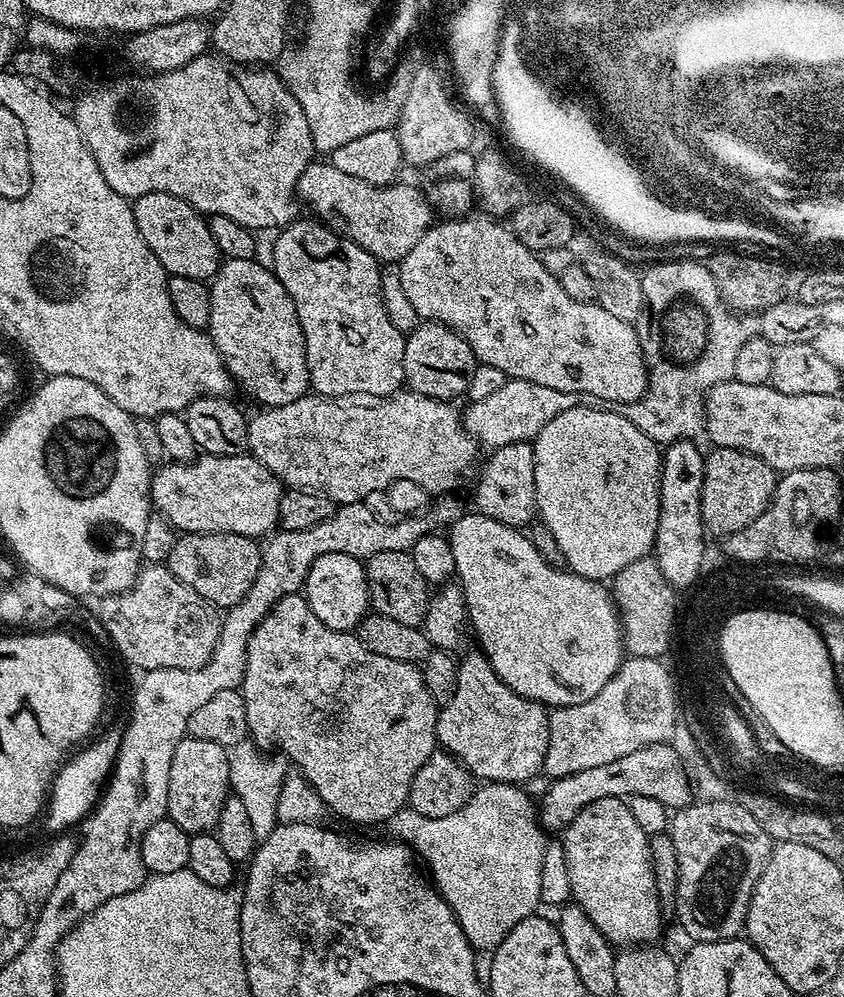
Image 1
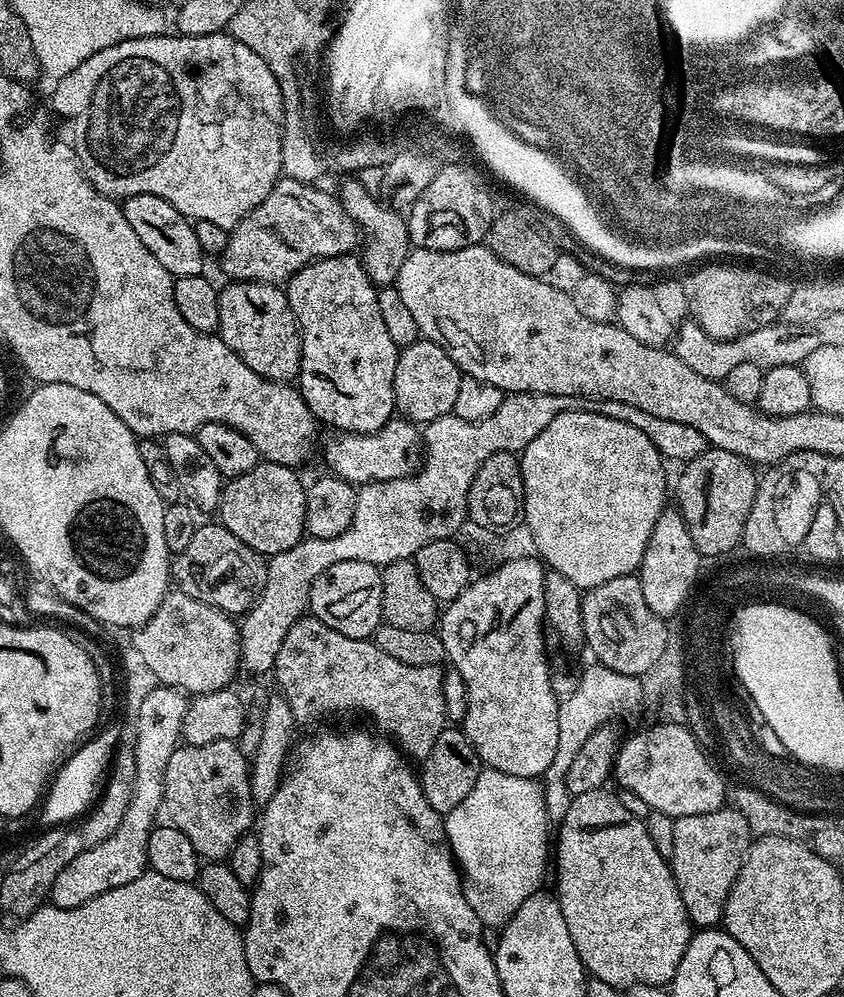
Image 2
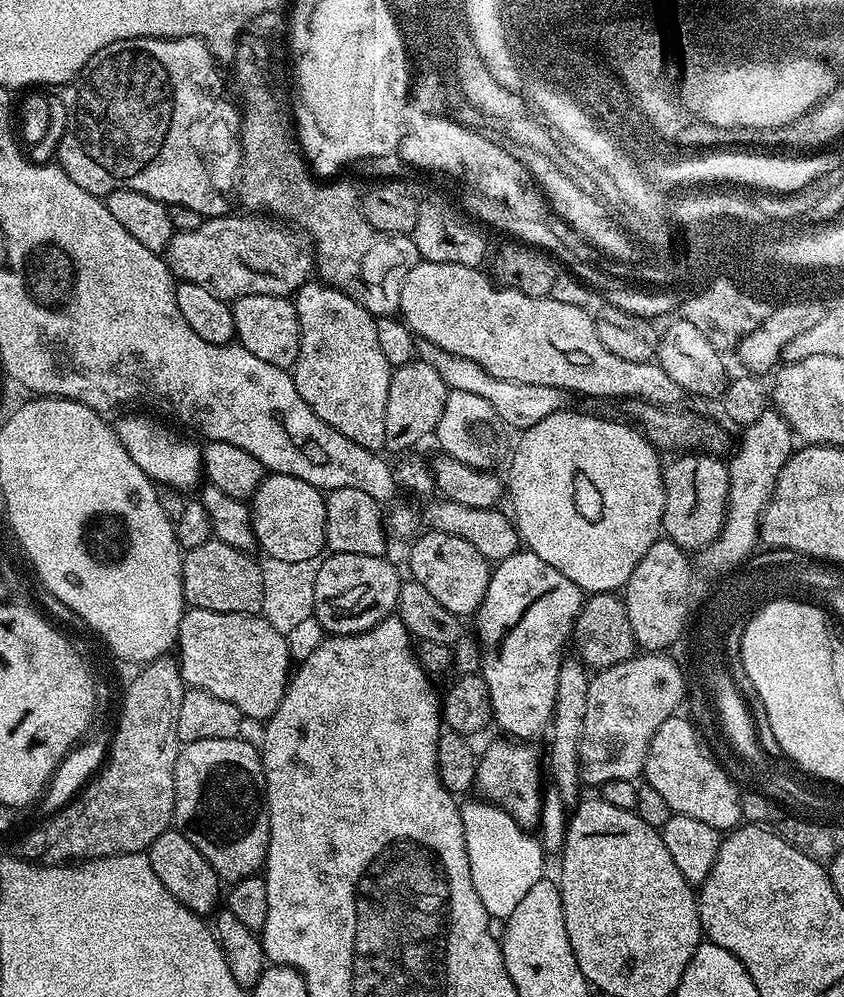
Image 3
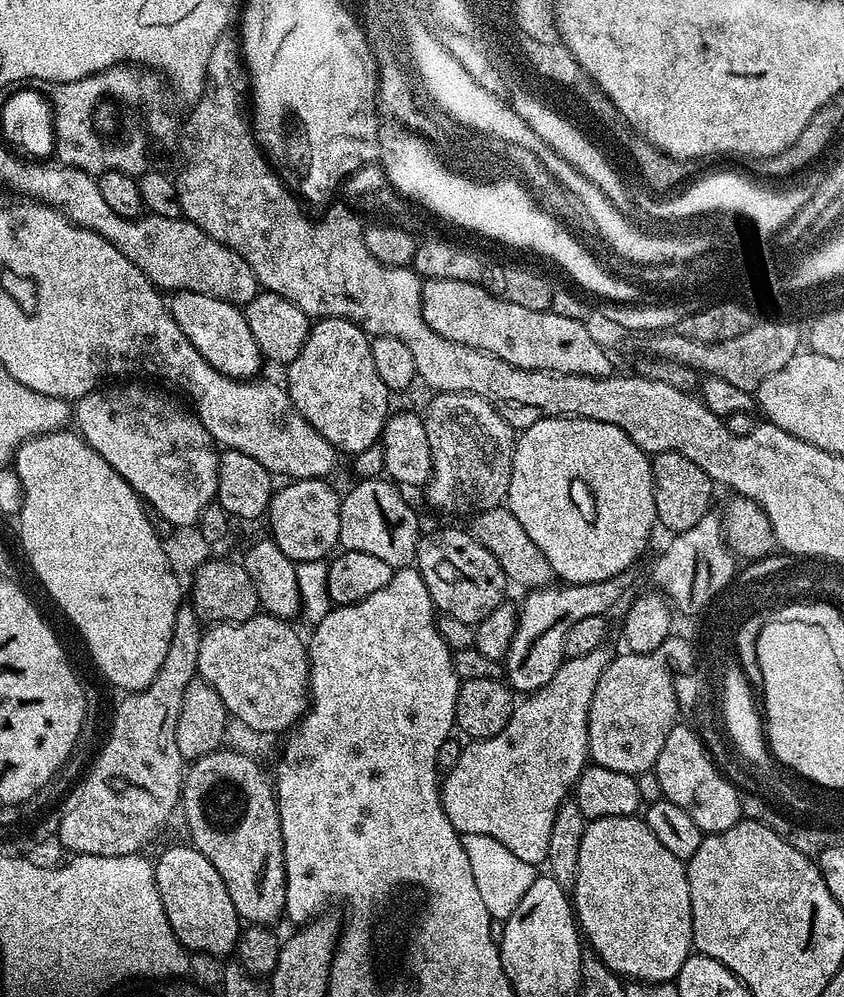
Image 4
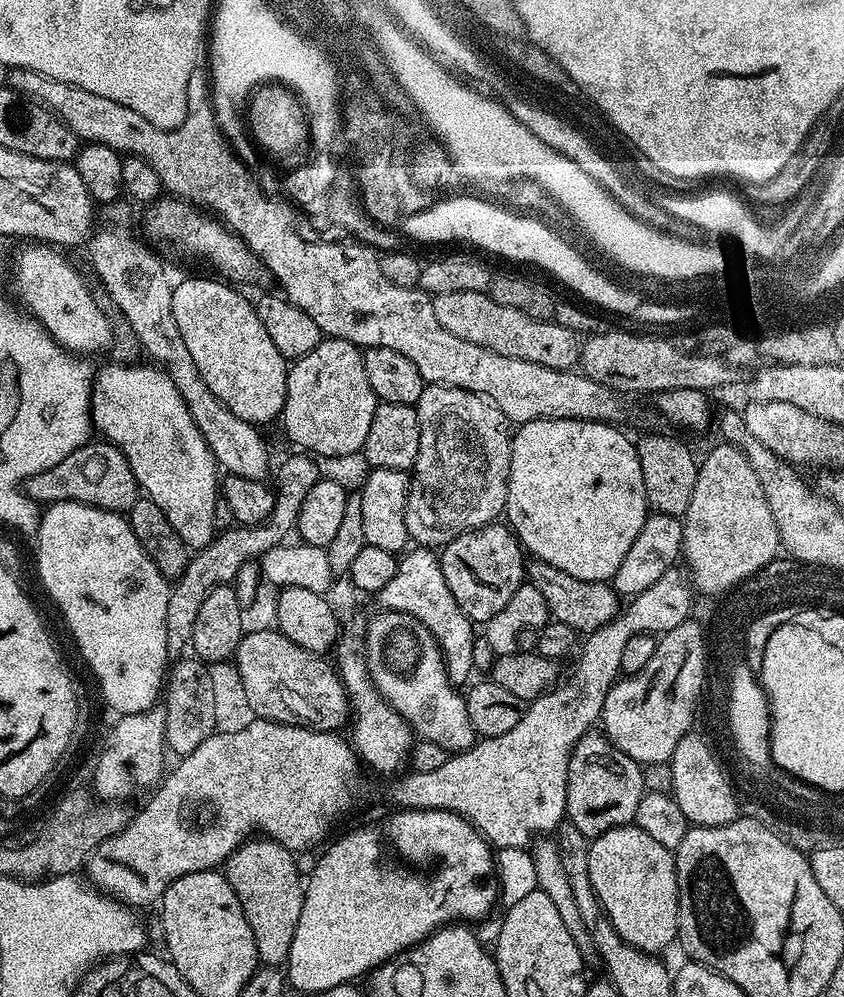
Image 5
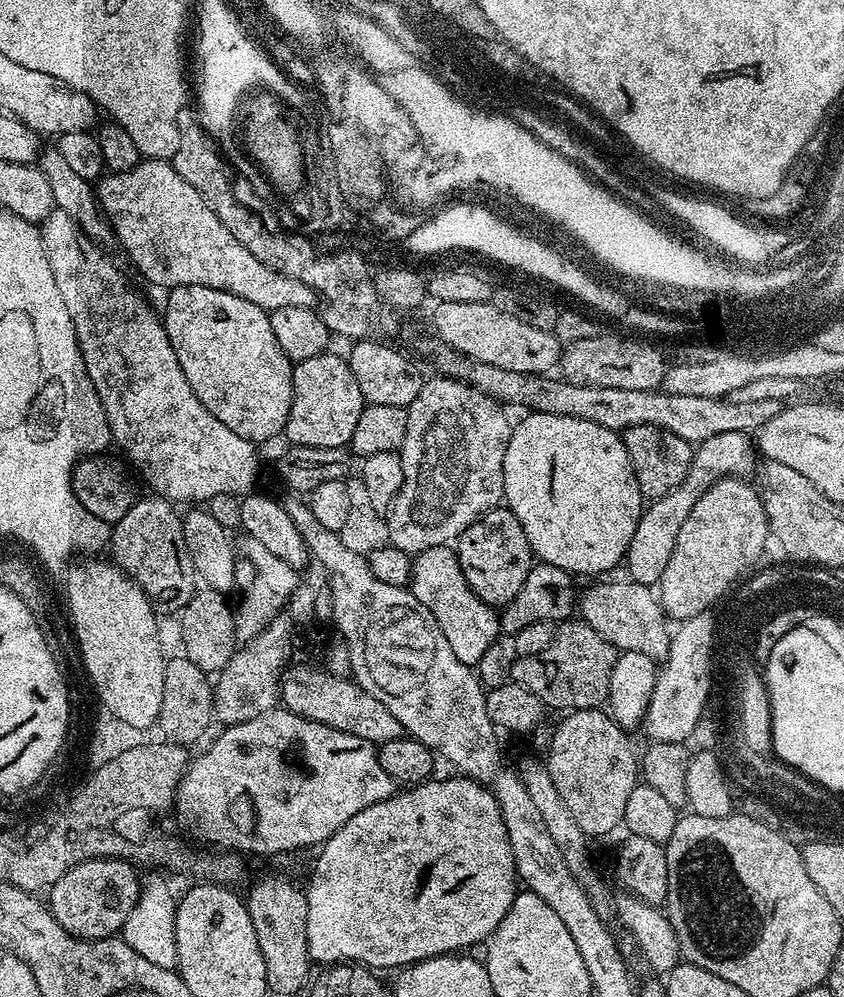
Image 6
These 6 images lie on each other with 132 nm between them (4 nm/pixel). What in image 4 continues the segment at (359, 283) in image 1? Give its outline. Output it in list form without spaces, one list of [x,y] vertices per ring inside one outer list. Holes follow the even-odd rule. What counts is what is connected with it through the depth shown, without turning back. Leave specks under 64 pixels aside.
[[[326,316],[309,327],[302,354],[286,368],[288,397],[298,414],[341,453],[357,454],[376,446],[390,415],[390,393],[378,374],[378,366],[374,366],[371,345],[368,333],[354,322]]]

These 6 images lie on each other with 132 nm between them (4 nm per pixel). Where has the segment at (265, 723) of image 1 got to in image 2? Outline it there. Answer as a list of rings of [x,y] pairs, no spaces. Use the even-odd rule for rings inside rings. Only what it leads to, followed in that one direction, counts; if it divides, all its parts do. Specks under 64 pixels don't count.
[[[305,614],[294,622],[294,626],[290,626],[290,630],[286,634],[286,638],[282,638],[282,650],[278,650],[278,658],[274,669],[274,677],[276,676],[276,684],[279,695],[284,697],[288,704],[288,710],[291,719],[297,725],[316,724],[319,720],[328,720],[331,716],[340,716],[343,712],[365,712],[366,715],[372,716],[372,720],[385,732],[385,737],[391,738],[398,745],[405,757],[411,758],[413,761],[423,761],[426,754],[430,754],[430,746],[434,746],[434,741],[438,738],[438,734],[442,734],[442,730],[446,726],[446,717],[444,714],[444,699],[442,698],[442,682],[444,681],[444,672],[437,666],[406,666],[402,662],[397,662],[394,658],[382,654],[382,650],[378,650],[378,646],[371,639],[359,640],[358,638],[350,638],[346,634],[338,634],[338,630],[334,630],[330,626],[326,626],[319,618],[311,614]]]

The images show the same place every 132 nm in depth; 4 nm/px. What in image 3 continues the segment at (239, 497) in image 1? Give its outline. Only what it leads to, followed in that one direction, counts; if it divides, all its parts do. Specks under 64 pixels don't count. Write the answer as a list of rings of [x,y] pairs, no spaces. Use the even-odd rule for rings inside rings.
[[[277,472],[265,475],[258,490],[250,497],[252,528],[259,551],[265,557],[283,562],[303,562],[323,553],[326,545],[325,493],[319,488]]]

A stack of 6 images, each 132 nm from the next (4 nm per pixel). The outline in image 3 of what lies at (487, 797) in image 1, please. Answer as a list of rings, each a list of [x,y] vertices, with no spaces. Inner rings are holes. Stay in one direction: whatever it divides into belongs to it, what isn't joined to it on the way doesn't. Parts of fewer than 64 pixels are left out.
[[[476,798],[473,804],[465,803],[461,807],[460,817],[474,890],[478,890],[478,898],[482,898],[482,906],[486,906],[489,917],[507,918],[514,914],[514,906],[522,902],[522,897],[528,893],[530,886],[534,886],[534,882],[545,875],[546,855],[541,841],[499,803]]]

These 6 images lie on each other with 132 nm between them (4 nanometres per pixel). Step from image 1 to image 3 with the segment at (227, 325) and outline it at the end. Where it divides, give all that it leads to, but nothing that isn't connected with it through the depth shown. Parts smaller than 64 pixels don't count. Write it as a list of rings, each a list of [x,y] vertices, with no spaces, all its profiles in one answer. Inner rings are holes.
[[[250,294],[239,296],[231,305],[235,339],[250,354],[262,358],[262,362],[270,362],[270,366],[291,369],[300,353],[300,323],[296,313],[296,305],[287,296],[271,296],[270,294]]]

